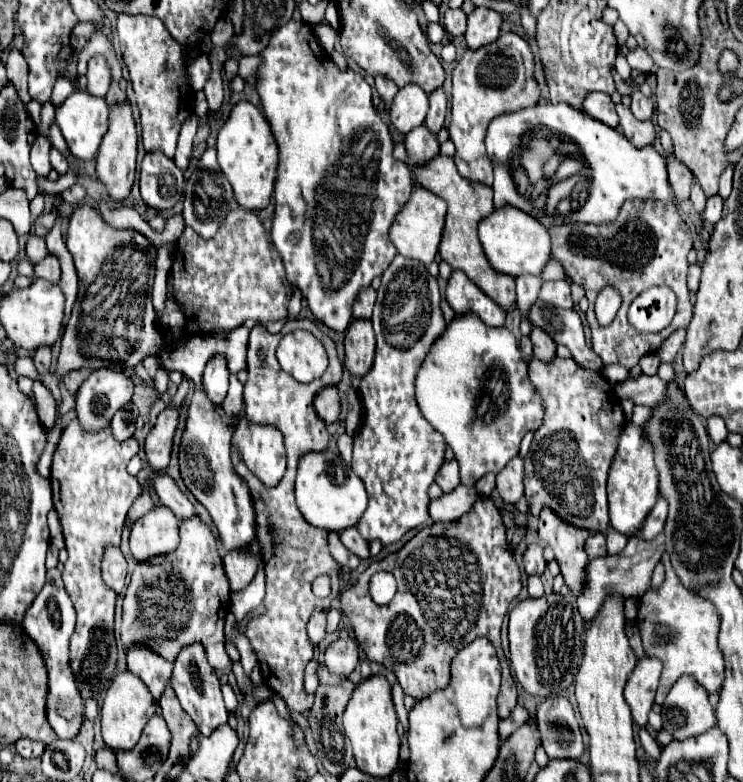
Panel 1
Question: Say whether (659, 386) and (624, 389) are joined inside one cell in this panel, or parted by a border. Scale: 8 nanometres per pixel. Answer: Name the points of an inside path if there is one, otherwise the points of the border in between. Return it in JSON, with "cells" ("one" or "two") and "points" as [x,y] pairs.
{"cells":"one","points":[[642,387]]}

